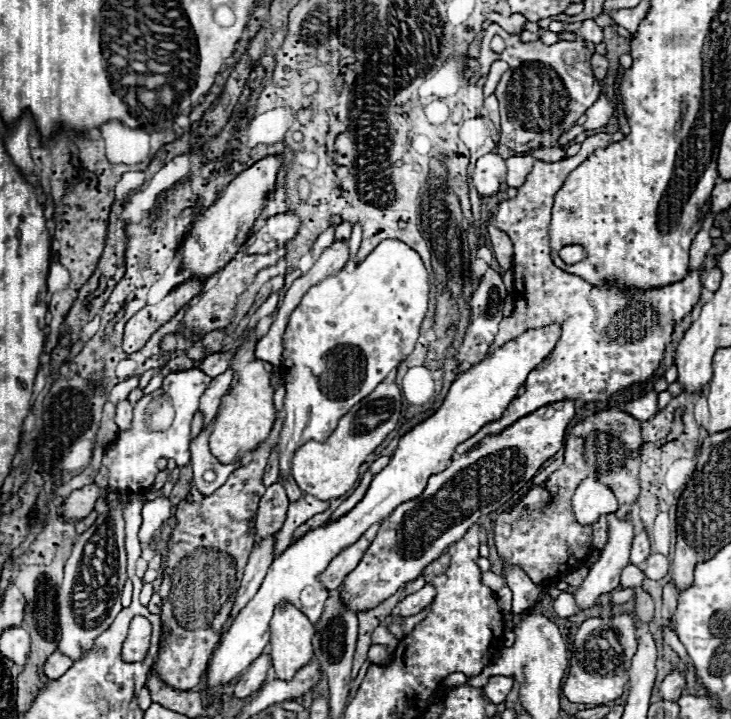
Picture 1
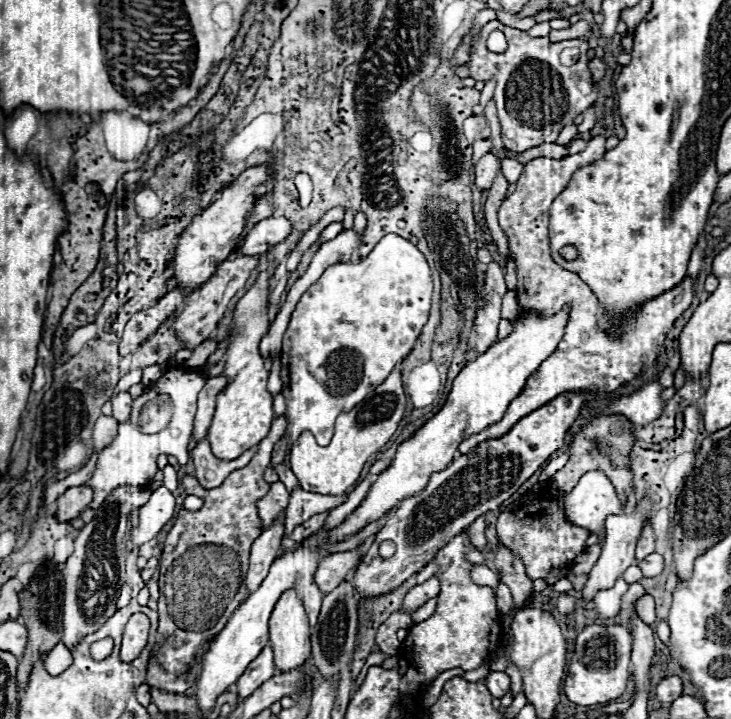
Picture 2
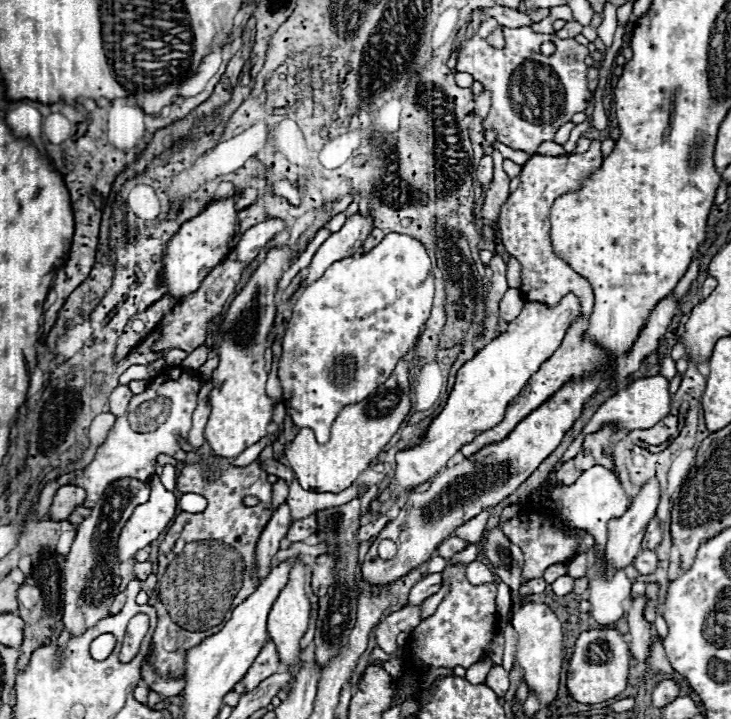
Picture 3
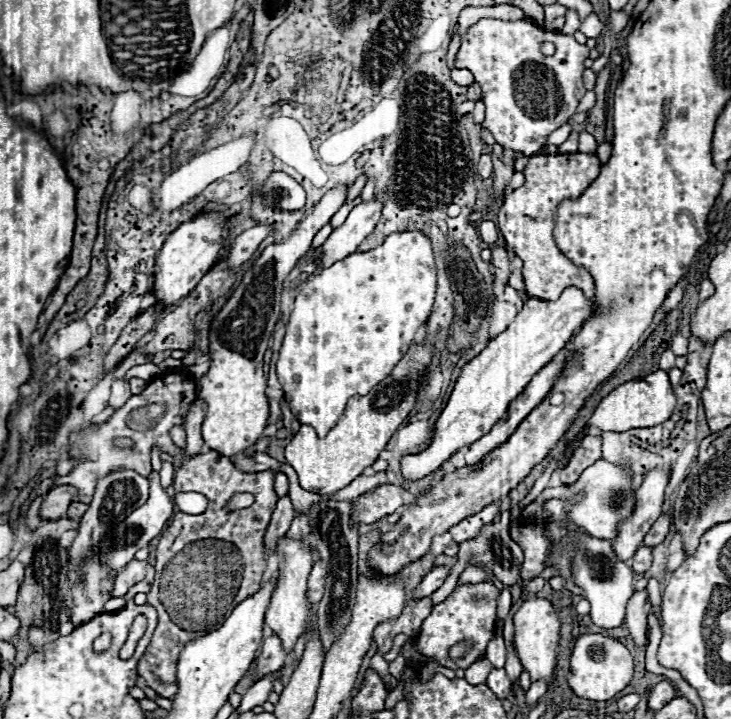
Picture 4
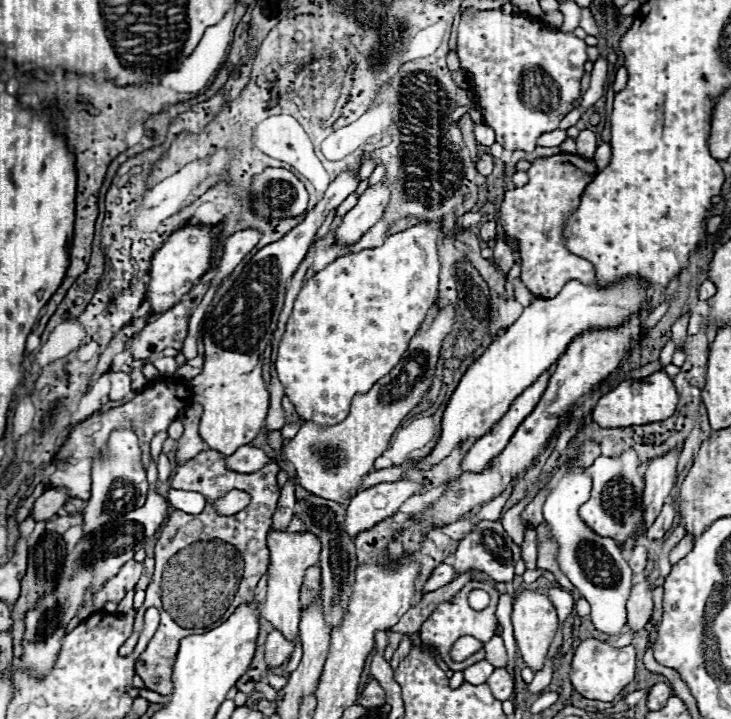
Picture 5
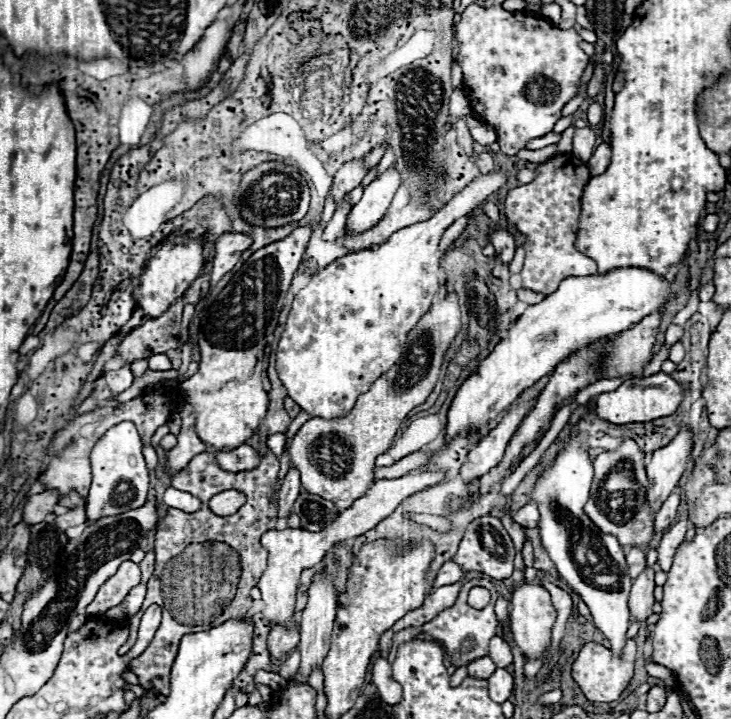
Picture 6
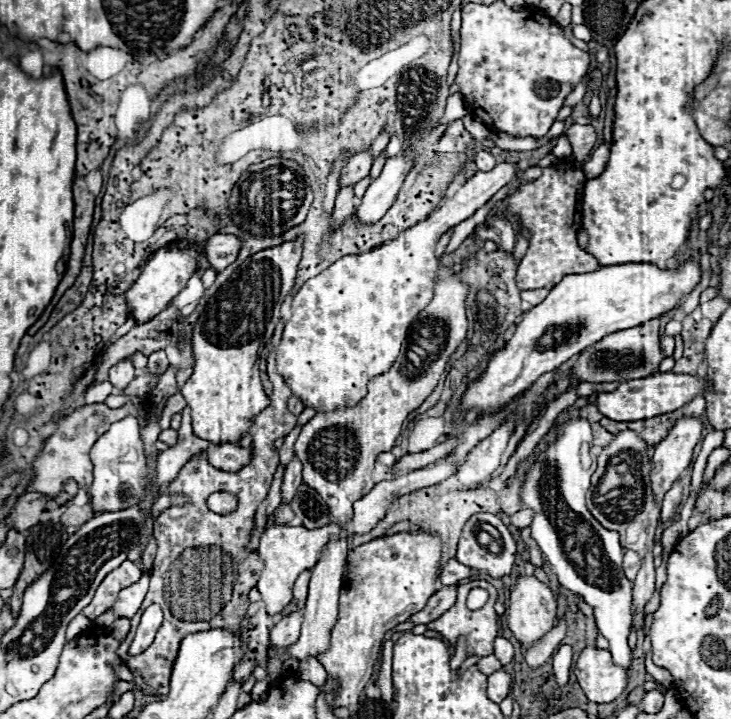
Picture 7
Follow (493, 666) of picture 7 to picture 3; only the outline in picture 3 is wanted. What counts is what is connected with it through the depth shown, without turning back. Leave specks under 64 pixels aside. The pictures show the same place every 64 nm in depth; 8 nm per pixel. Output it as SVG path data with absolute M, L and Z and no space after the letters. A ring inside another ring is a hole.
M482 658L478 664L472 664L472 666L466 670L466 680L468 680L470 684L482 684L482 682L486 680L486 676L488 676L488 672L490 672L492 666L494 666L494 664L492 664L490 658Z

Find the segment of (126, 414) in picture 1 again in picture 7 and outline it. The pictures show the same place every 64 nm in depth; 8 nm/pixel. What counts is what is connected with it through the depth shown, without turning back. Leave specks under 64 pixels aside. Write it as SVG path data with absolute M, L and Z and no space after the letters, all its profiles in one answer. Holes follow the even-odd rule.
M124 358L118 364L114 364L110 368L110 376L108 380L118 386L118 388L126 388L132 380L134 380L134 366L132 366L132 358Z

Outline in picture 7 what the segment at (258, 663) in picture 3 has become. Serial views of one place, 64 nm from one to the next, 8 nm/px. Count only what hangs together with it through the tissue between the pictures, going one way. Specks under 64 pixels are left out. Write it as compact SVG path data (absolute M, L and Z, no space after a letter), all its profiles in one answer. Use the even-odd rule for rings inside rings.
M290 612L288 616L284 616L270 632L272 646L284 650L290 644L294 644L300 636L300 626L302 626L302 612Z

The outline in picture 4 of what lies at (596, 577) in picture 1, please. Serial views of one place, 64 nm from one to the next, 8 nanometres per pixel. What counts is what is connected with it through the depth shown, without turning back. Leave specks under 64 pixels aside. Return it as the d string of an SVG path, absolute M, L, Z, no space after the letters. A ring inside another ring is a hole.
M652 468L636 492L636 508L634 514L620 524L618 536L612 540L614 552L622 562L630 562L638 546L642 546L642 538L662 514L664 494L670 482L670 468Z

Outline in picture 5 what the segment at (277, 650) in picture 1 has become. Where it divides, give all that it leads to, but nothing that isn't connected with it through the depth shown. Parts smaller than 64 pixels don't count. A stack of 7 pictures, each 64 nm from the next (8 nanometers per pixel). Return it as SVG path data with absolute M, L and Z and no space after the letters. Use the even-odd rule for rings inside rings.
M270 532L268 534L268 548L270 548L270 566L268 566L268 580L264 590L264 604L262 604L262 618L266 618L276 630L280 630L288 640L294 640L298 634L300 622L300 586L306 568L316 566L322 544L318 536L312 532Z

